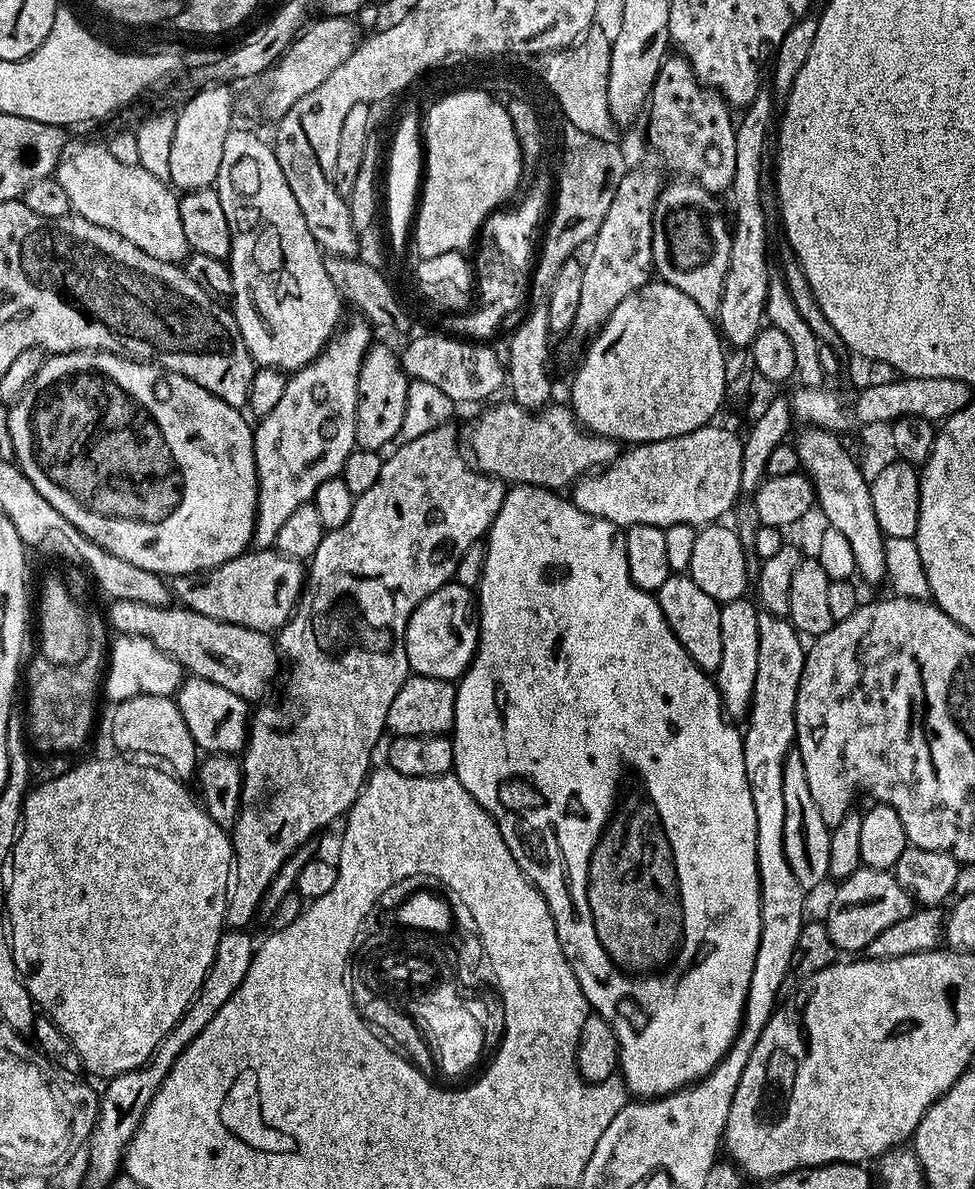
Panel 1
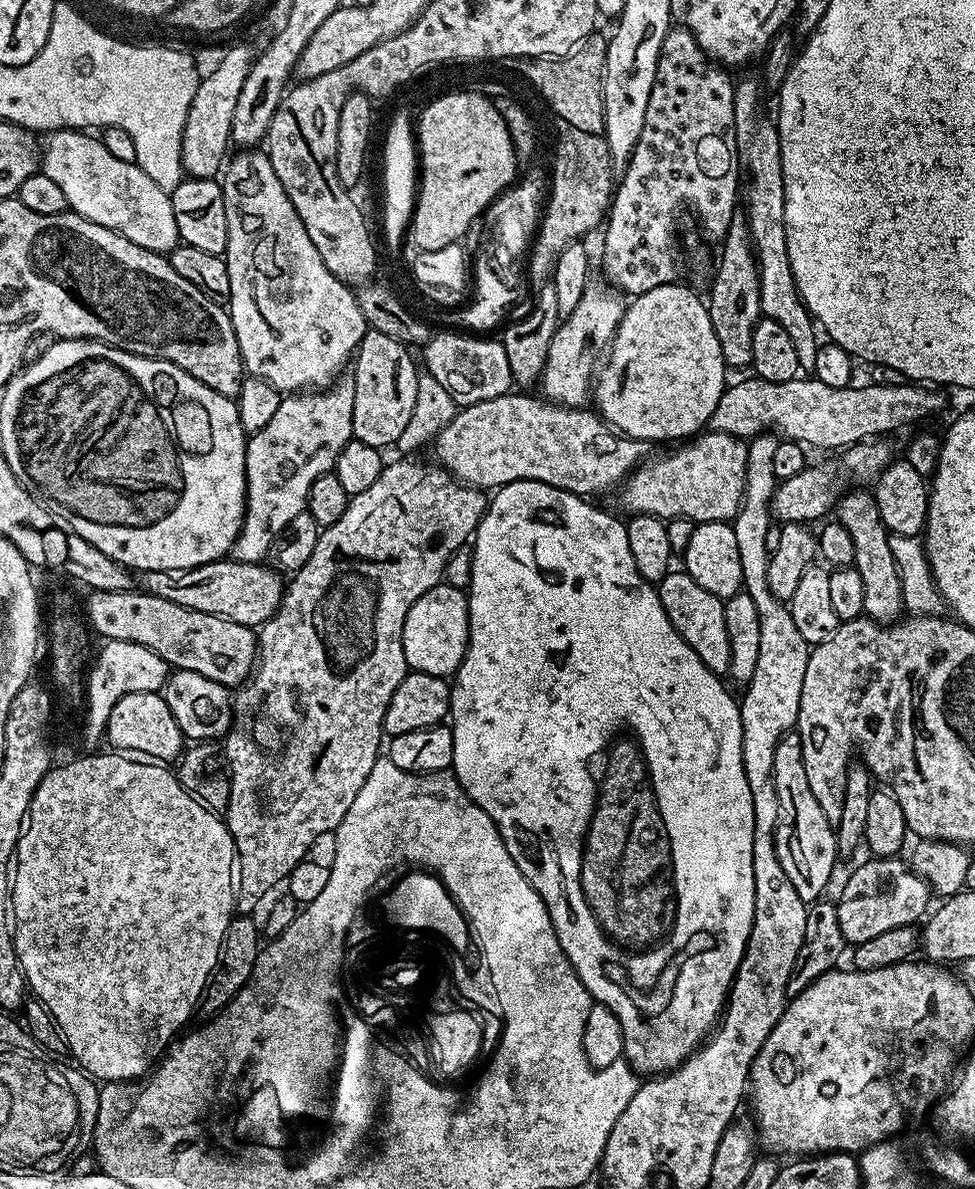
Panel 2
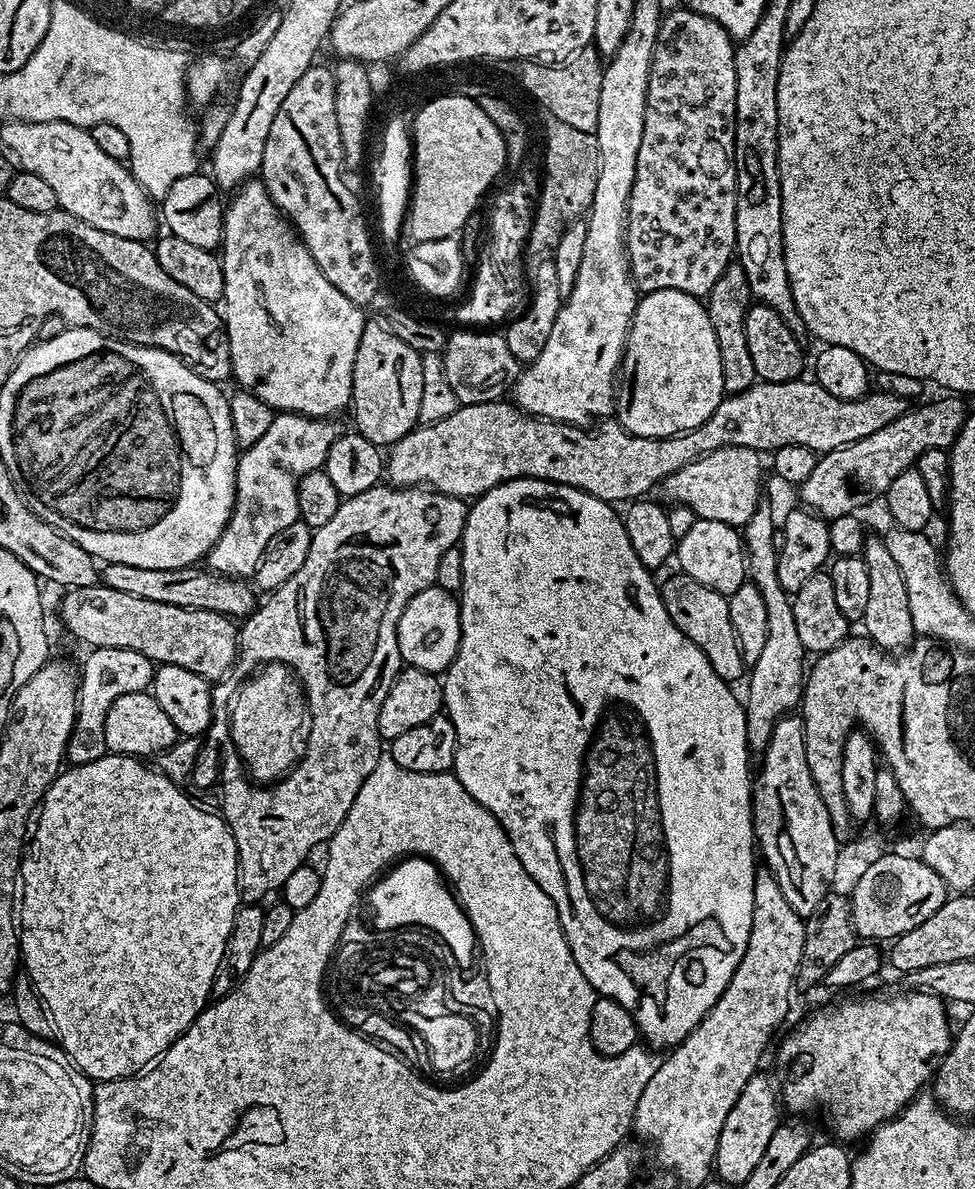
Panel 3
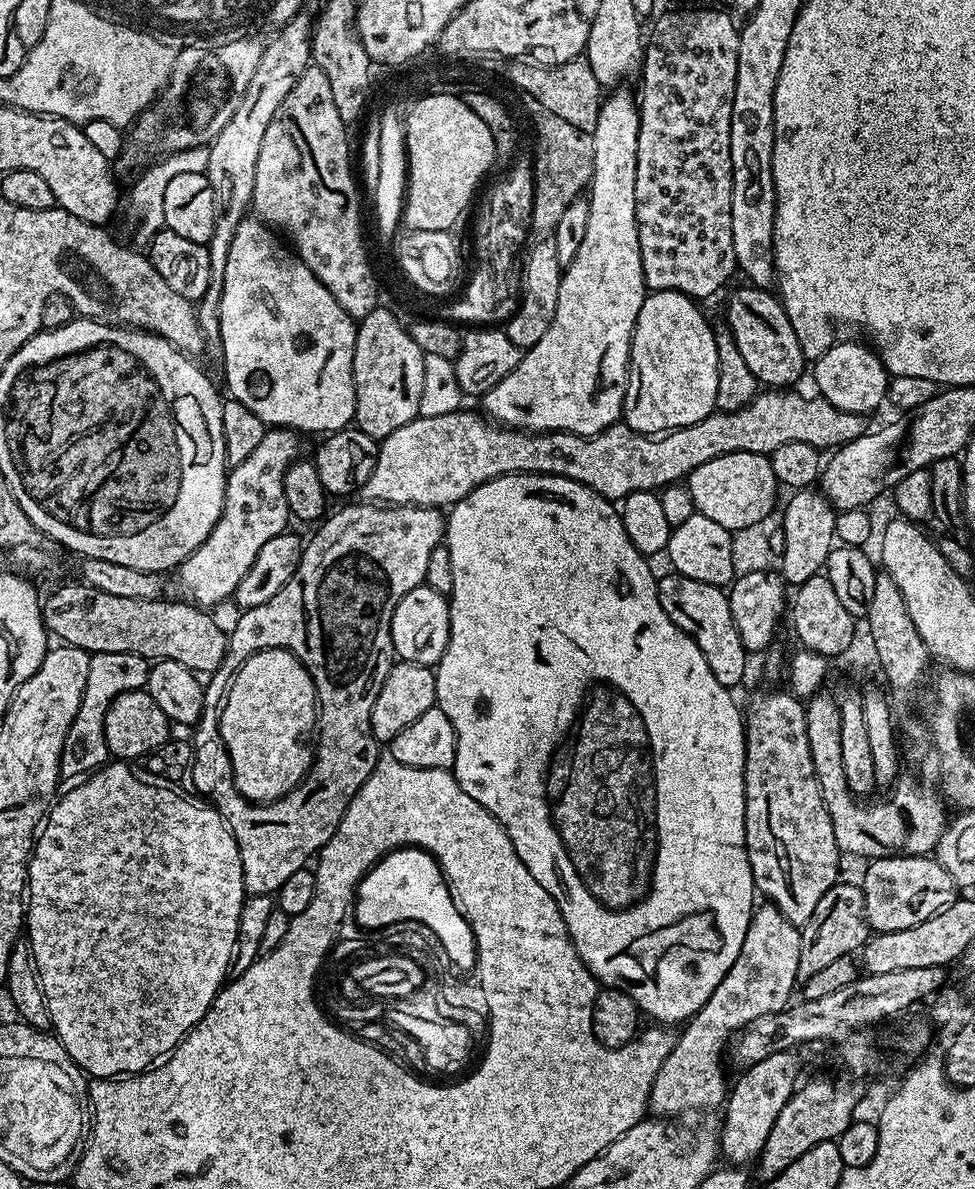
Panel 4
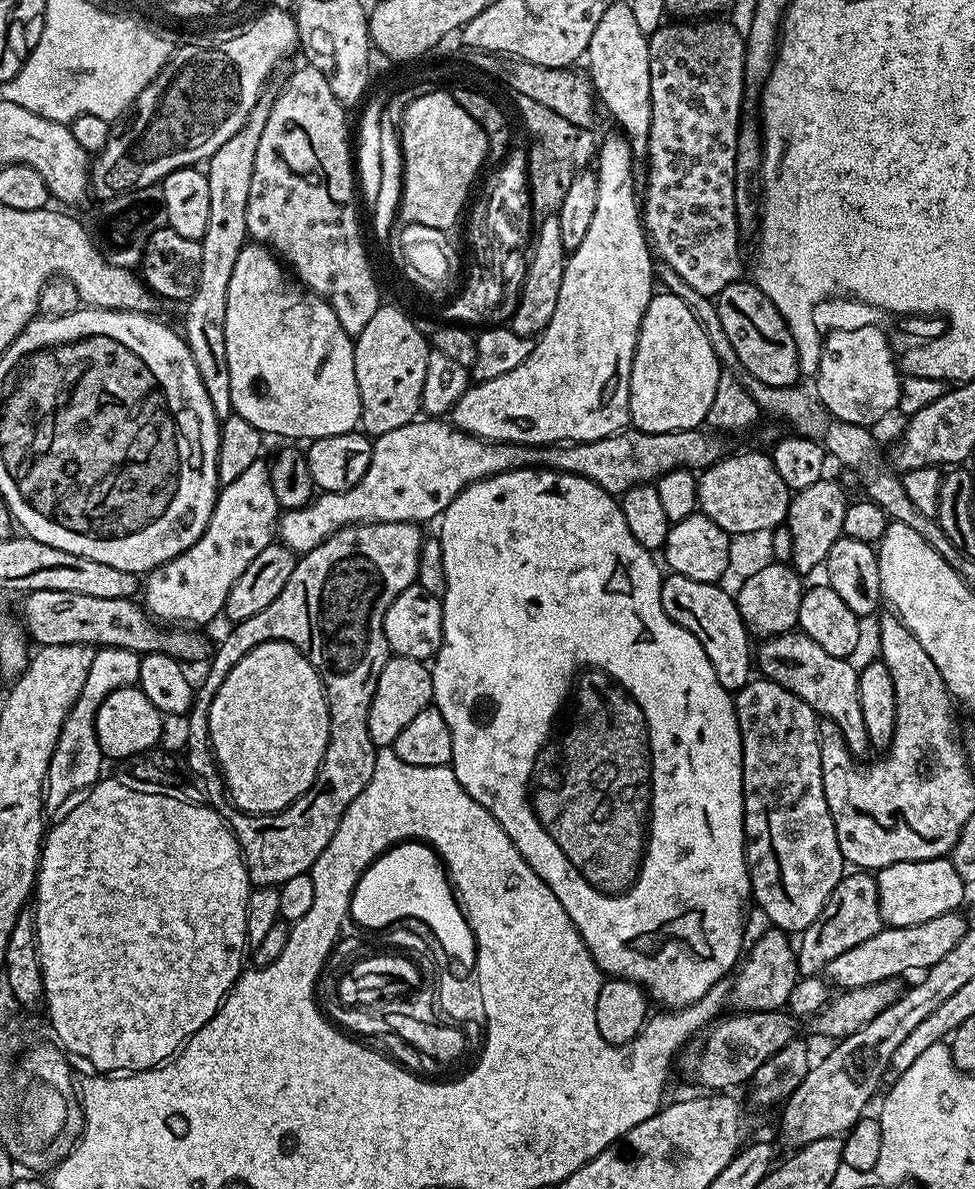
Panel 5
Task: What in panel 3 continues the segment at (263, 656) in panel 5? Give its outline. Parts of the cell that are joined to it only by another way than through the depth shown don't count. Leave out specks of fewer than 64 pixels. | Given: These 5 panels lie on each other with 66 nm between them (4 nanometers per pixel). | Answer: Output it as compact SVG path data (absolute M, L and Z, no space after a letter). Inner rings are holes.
M263 665L238 689L229 713L229 728L249 777L260 784L272 784L291 773L303 741L296 740L307 721L307 704L300 683L287 665Z

